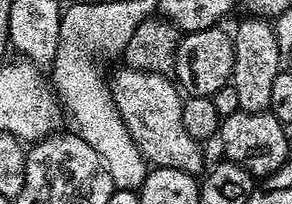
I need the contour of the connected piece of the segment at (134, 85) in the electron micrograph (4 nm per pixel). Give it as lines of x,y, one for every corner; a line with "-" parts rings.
120,68
112,78
110,89
120,118
126,124
134,144
138,144
145,162
153,167
178,168
193,176
205,169
201,143
195,142
182,124
184,98
177,83
168,74

